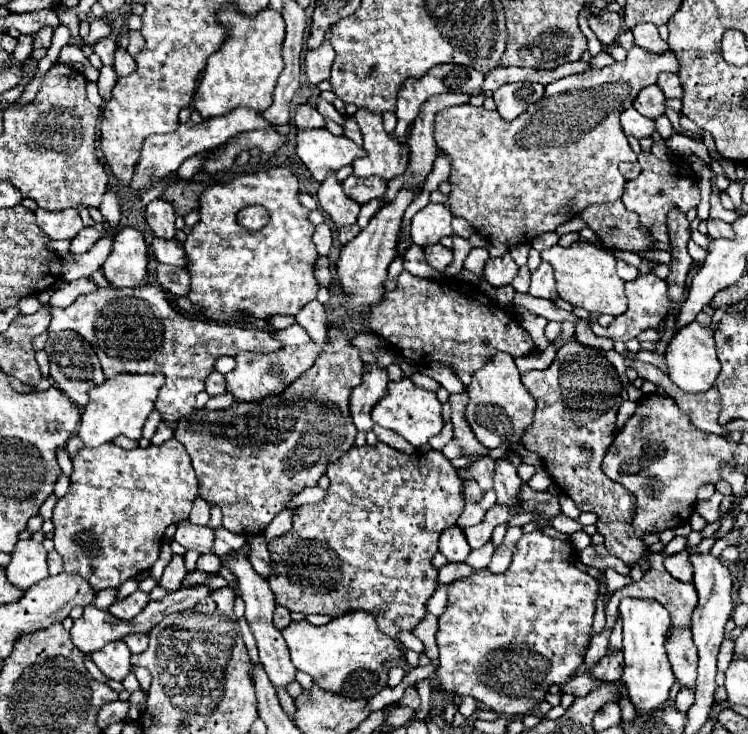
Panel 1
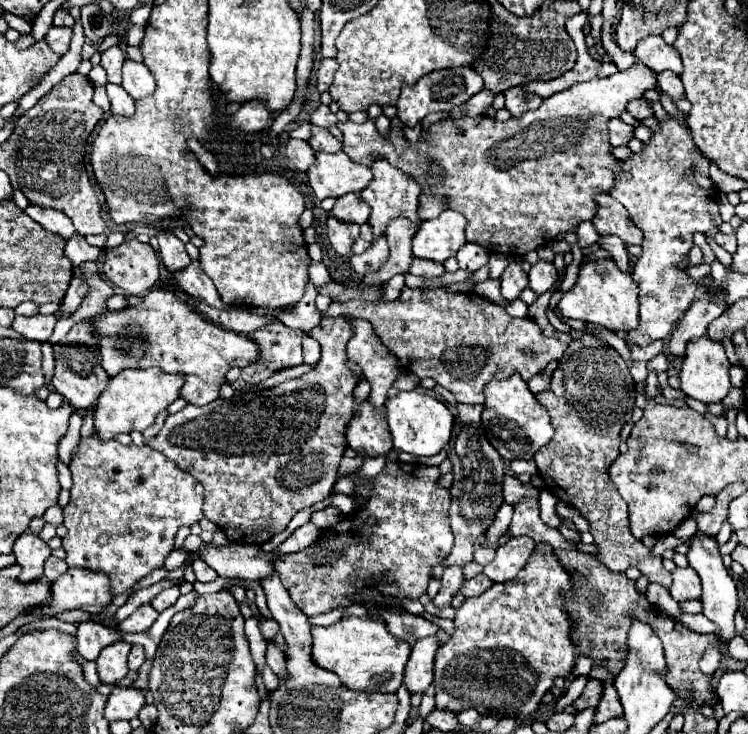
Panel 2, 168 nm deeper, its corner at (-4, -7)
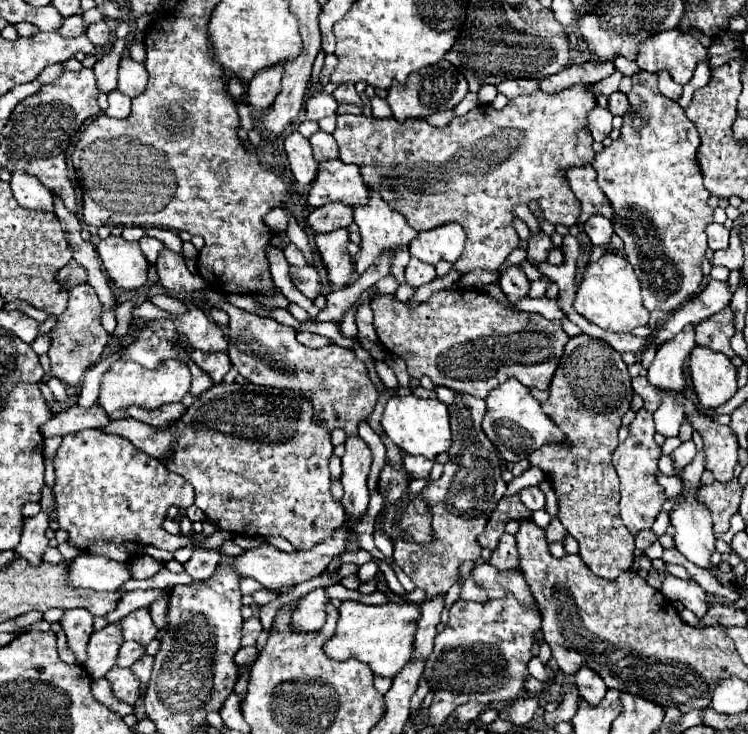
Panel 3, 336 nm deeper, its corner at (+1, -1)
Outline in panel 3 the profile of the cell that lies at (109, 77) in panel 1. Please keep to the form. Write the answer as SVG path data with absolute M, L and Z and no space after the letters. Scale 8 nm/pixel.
M119 90L109 92L109 108L105 110L111 118L127 118L131 112L131 98L123 96Z

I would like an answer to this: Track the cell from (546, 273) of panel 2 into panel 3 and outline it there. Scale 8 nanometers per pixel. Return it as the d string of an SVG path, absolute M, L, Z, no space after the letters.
M547 234L531 236L529 248L527 248L527 262L529 262L531 266L535 266L535 264L545 264L551 248L553 248L553 246L551 246L551 238L549 238Z

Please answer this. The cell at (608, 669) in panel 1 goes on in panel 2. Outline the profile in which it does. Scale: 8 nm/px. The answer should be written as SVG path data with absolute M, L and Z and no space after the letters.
M588 678L588 684L584 688L584 692L580 694L578 700L574 700L574 708L576 712L582 712L584 708L596 708L598 702L600 702L600 696L602 696L602 682L594 680L594 678Z

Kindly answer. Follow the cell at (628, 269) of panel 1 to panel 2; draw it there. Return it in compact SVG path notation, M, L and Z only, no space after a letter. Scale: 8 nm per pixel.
M600 236L598 244L600 244L600 248L604 248L610 254L610 258L616 262L616 266L620 270L624 270L624 272L630 270L630 256L626 252L624 242L620 242L620 238L616 238L616 236Z

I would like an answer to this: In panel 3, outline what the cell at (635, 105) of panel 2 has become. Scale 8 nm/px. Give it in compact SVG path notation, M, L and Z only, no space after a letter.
M613 92L609 96L609 112L615 114L615 116L625 116L629 112L631 104L627 100L627 96L623 92Z

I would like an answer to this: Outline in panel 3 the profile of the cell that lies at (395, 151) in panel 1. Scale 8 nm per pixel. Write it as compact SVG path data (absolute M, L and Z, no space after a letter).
M369 190L369 202L367 204L359 204L355 206L355 224L359 226L359 234L361 234L361 252L355 256L355 270L361 274L365 272L375 258L381 252L391 252L393 254L393 262L391 262L391 274L395 274L395 278L403 284L403 272L405 266L411 258L409 254L409 242L417 236L417 230L407 222L407 218L403 214L399 214L397 210L393 210L375 190Z

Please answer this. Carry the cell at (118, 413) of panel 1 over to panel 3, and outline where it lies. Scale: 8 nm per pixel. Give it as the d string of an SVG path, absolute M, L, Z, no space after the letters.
M117 360L115 364L111 364L111 368L101 378L99 406L107 414L111 414L119 408L131 408L131 406L139 406L143 410L155 410L161 404L179 402L189 392L189 386L191 386L191 372L183 362L169 360L167 364L163 364L155 370L147 370L141 364Z

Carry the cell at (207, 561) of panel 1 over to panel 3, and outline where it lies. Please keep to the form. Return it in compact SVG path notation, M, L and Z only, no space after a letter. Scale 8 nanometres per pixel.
M195 548L193 556L191 556L183 566L185 566L185 572L187 572L193 580L203 582L203 580L207 580L207 578L215 572L215 568L217 568L219 562L221 562L221 554L219 554L217 550Z

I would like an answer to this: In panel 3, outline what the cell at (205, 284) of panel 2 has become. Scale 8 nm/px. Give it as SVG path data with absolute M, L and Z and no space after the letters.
M203 288L199 292L211 306L221 308L229 314L231 320L227 330L227 356L241 376L259 386L303 392L305 396L311 396L311 404L315 404L315 412L319 412L319 420L323 420L329 430L343 428L347 436L357 434L357 424L365 420L377 404L377 390L367 376L365 364L357 360L351 350L337 344L323 346L319 350L305 348L297 342L295 330L291 326L283 326L273 318L245 312L229 304L221 292L215 292L211 288Z

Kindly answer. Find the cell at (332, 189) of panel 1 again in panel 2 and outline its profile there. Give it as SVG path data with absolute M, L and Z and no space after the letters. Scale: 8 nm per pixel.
M328 216L326 238L328 238L330 246L336 250L336 254L340 254L342 258L350 258L350 254L352 254L350 248L358 236L360 236L360 226L346 224L346 222L340 222L340 220Z

